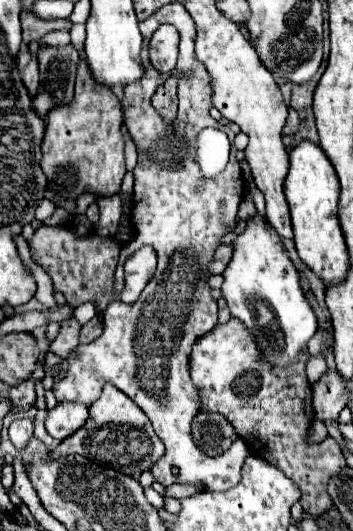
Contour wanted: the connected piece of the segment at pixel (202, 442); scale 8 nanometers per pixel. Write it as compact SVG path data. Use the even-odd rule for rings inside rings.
M201 411L193 419L193 441L205 455L211 457L221 455L231 447L235 439L237 439L235 429L231 429L231 423L219 413Z

